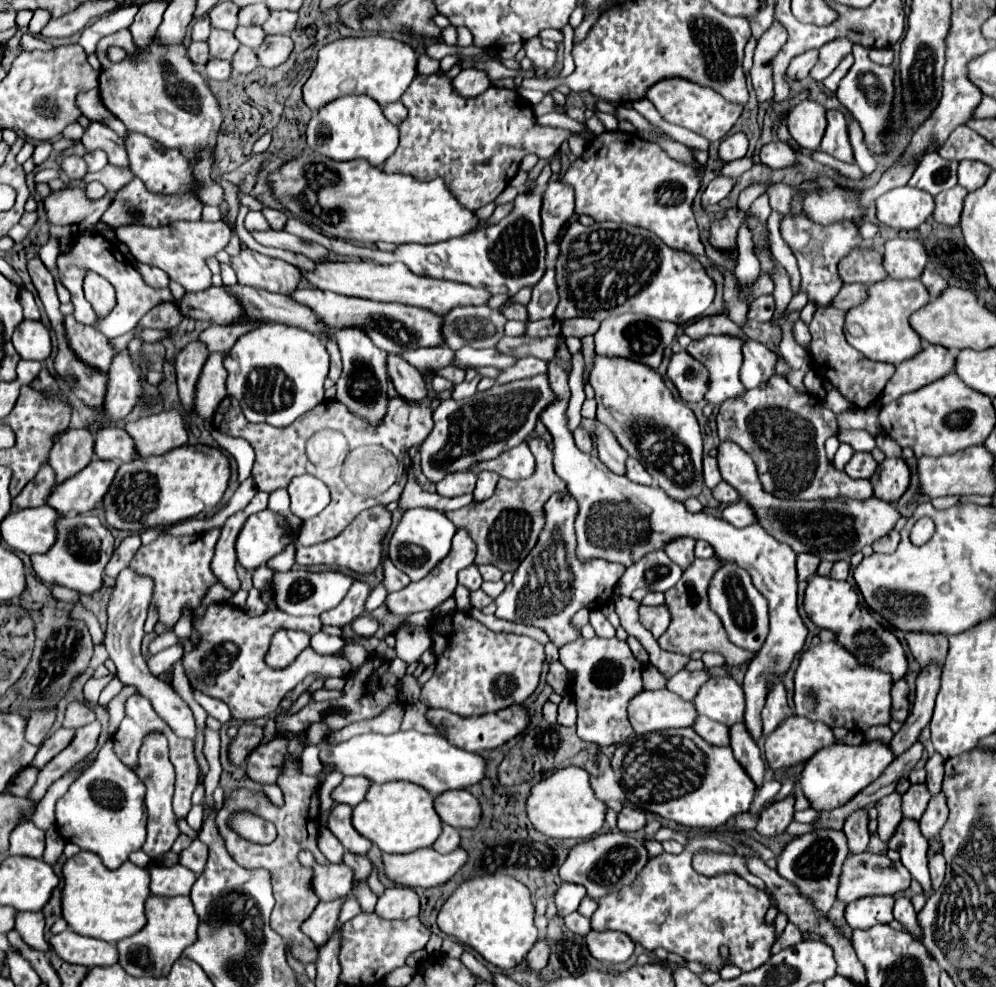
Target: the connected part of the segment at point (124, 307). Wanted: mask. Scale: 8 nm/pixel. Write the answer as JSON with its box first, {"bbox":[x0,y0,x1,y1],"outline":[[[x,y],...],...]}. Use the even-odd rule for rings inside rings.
{"bbox":[58,234,174,338],"outline":[[[96,234],[96,236],[80,236],[74,240],[72,244],[72,252],[70,254],[60,254],[58,256],[58,278],[60,282],[68,288],[68,292],[72,294],[71,302],[74,304],[74,318],[80,324],[90,324],[96,326],[106,338],[116,338],[122,336],[126,332],[130,332],[132,328],[136,328],[136,324],[140,322],[140,318],[152,310],[156,304],[164,301],[173,301],[174,298],[170,289],[156,289],[148,286],[138,270],[132,270],[132,264],[126,260],[126,256],[104,236]],[[86,270],[94,270],[100,276],[104,276],[108,282],[112,282],[114,290],[116,290],[116,306],[114,310],[104,318],[98,320],[92,306],[86,302],[84,292],[82,292],[82,280]]]}

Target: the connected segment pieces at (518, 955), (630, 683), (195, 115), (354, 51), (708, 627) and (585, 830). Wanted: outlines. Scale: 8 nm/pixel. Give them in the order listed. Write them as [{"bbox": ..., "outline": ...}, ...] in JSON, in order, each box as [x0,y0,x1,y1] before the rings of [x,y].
[{"bbox":[438,874,538,970],"outline":[[[504,874],[480,876],[462,882],[442,904],[438,928],[444,934],[454,936],[460,944],[474,948],[486,962],[500,970],[518,966],[538,940],[538,930],[534,926],[534,906],[528,888]]]},{"bbox":[560,638,642,746],"outline":[[[580,638],[560,648],[560,662],[568,672],[574,672],[572,698],[578,706],[578,736],[600,746],[622,744],[632,736],[626,708],[634,692],[642,688],[642,664],[632,656],[628,644],[612,638]]]},{"bbox":[96,30,226,214],"outline":[[[120,30],[100,40],[96,48],[96,54],[102,62],[100,98],[104,106],[116,118],[120,118],[130,132],[146,134],[168,148],[200,148],[200,180],[208,184],[208,192],[204,192],[204,204],[216,204],[222,208],[222,214],[226,214],[224,190],[210,178],[214,166],[214,146],[224,122],[224,112],[212,90],[196,90],[204,78],[194,70],[186,48],[180,44],[180,48],[172,48],[172,52],[160,52],[160,48],[156,48],[156,40],[152,40],[148,56],[144,56],[140,64],[132,64],[132,60],[126,58],[122,62],[110,62],[110,46],[132,52],[132,36],[128,36],[128,30]]]},{"bbox":[304,36,416,110],"outline":[[[364,36],[364,38],[340,38],[318,52],[318,62],[304,84],[304,102],[310,110],[320,110],[328,102],[346,94],[366,94],[380,106],[400,100],[410,82],[416,76],[416,52],[394,38]]]},{"bbox":[658,556,756,666],"outline":[[[716,556],[708,558],[708,560],[696,558],[684,570],[680,582],[676,586],[672,586],[668,592],[664,592],[664,598],[666,598],[664,604],[670,610],[672,620],[670,620],[668,630],[658,638],[658,644],[660,644],[660,648],[664,648],[668,652],[680,652],[686,656],[690,656],[694,650],[718,652],[724,656],[726,666],[742,666],[742,664],[748,664],[756,656],[756,652],[750,652],[750,650],[744,650],[744,648],[732,644],[724,632],[720,618],[708,606],[706,588],[708,588],[708,580],[712,578],[712,572],[716,572],[718,566],[720,566],[720,560]]]},{"bbox":[528,766,608,838],"outline":[[[568,766],[556,770],[550,778],[538,782],[528,796],[528,818],[538,832],[550,838],[590,838],[604,826],[608,806],[594,796],[590,786],[590,774],[580,766]]]}]

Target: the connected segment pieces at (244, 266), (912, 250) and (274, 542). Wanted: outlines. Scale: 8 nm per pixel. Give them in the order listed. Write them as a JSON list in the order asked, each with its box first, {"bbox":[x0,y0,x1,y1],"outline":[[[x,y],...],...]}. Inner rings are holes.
[{"bbox":[232,248,302,294],"outline":[[[248,248],[242,250],[236,258],[232,258],[232,268],[238,276],[238,284],[280,294],[292,292],[292,288],[296,288],[302,278],[292,264],[262,256]]]},{"bbox":[884,238,928,280],"outline":[[[894,238],[888,240],[884,248],[884,268],[888,276],[896,280],[918,278],[928,262],[928,254],[918,240]]]},{"bbox":[236,510,298,570],"outline":[[[272,510],[252,514],[236,540],[236,554],[244,568],[252,570],[280,554],[288,544],[296,542],[298,528],[292,530],[286,518]]]}]

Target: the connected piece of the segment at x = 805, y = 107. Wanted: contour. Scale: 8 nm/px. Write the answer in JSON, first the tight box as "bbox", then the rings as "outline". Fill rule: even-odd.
{"bbox":[788,100,826,150],"outline":[[[804,100],[788,114],[790,136],[808,150],[816,150],[826,128],[826,108],[814,100]]]}

